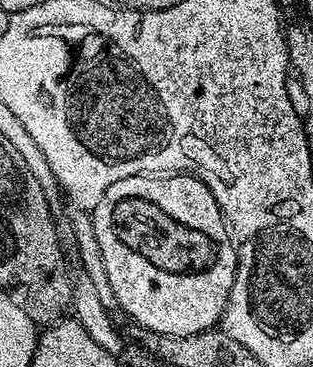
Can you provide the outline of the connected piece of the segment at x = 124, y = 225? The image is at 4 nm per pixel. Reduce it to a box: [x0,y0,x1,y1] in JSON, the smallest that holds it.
[91,176,237,336]

